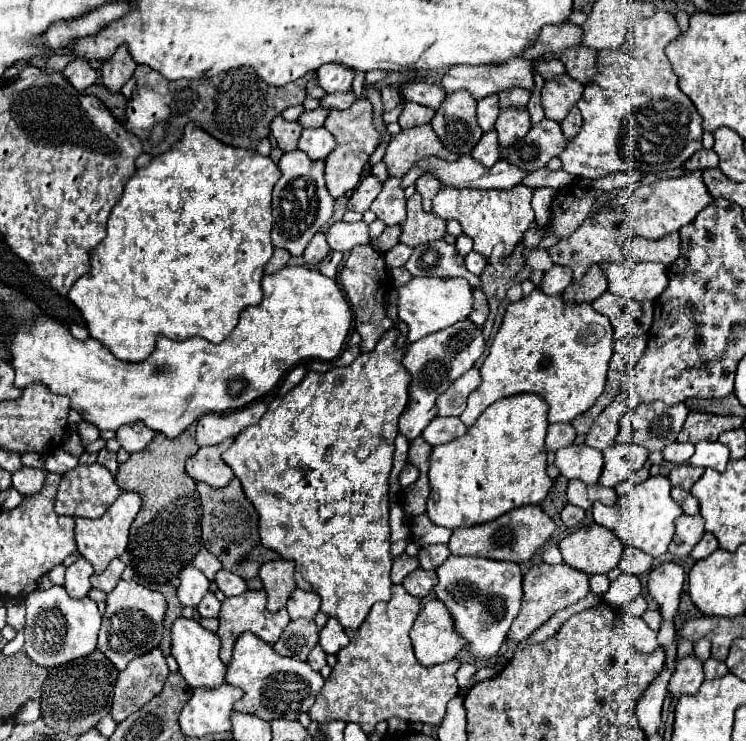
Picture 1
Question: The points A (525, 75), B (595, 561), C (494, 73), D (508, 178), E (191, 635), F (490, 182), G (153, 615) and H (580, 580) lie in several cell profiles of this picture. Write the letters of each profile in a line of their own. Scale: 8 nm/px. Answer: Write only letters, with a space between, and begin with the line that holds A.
A C
B
D F
E
G
H

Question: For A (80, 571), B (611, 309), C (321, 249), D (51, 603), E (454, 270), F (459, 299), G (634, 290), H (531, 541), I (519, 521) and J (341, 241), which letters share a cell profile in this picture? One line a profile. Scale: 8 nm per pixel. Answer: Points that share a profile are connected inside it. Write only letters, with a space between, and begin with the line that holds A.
A
B
C
D
E
F
G
H I
J

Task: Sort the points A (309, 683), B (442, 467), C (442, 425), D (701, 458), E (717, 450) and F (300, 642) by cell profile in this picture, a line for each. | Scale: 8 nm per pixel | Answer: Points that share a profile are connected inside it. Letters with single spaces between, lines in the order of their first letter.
A
B
C
D E
F

